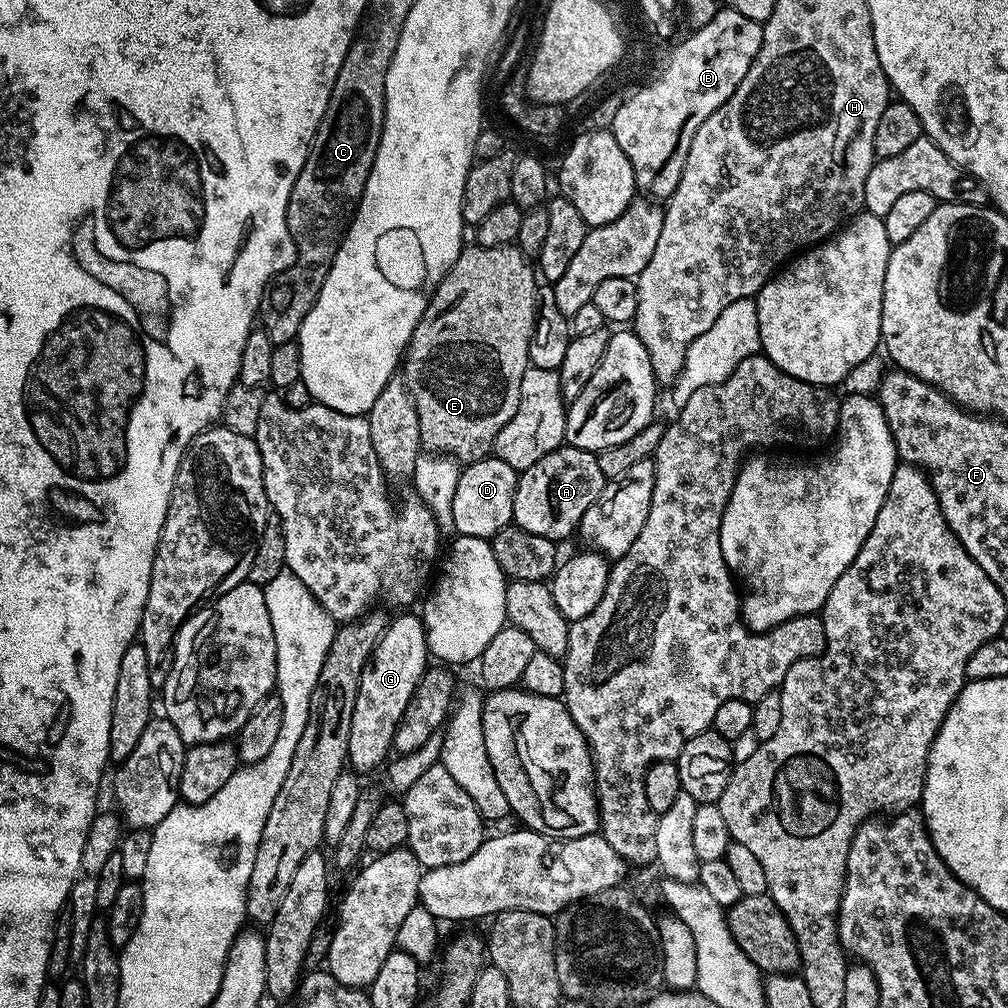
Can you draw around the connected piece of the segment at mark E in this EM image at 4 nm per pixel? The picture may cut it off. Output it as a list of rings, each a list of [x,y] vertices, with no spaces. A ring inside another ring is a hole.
[[[473,243],[461,251],[454,266],[432,291],[402,360],[404,385],[414,398],[414,410],[418,410],[420,443],[429,453],[450,456],[466,465],[483,460],[492,452],[498,430],[518,410],[522,374],[530,367],[528,347],[536,325],[537,287],[537,269],[519,246],[484,248]]]

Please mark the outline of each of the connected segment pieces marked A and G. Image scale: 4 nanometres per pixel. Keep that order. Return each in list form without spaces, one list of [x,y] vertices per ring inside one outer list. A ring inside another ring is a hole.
[[[571,446],[555,448],[546,458],[519,473],[512,519],[522,530],[530,530],[530,534],[542,534],[542,538],[563,542],[579,529],[581,518],[596,503],[605,483],[595,452]]]
[[[419,615],[400,616],[397,620],[395,617],[377,642],[371,658],[368,659],[368,665],[362,670],[358,698],[354,702],[354,718],[350,722],[348,764],[357,773],[372,772],[376,767],[379,769],[389,759],[393,751],[394,730],[422,674],[429,667],[430,653],[423,619]]]

